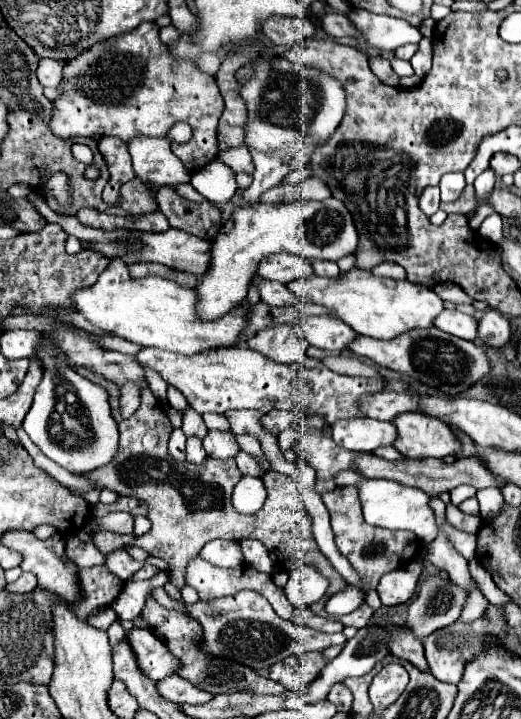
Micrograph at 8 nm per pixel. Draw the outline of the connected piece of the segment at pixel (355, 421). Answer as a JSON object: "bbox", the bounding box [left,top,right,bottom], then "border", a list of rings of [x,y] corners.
{"bbox":[332,418,396,452],"border":[[[350,418],[334,422],[332,440],[354,452],[372,452],[378,446],[388,446],[396,438],[396,426],[392,422],[378,422],[370,418]]]}

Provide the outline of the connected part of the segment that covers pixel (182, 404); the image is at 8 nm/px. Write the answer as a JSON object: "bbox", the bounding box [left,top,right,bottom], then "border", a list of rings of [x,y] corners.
{"bbox":[168,386,188,414],"border":[[[168,386],[168,404],[170,404],[174,410],[178,410],[180,414],[184,414],[184,412],[186,412],[186,408],[188,408],[186,398],[184,398],[184,396],[182,396],[182,392],[180,392],[180,390],[176,390],[174,386]]]}

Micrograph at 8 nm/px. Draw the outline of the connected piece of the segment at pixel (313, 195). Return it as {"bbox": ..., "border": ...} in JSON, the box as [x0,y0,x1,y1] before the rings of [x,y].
{"bbox":[294,176,330,200],"border":[[[308,176],[300,184],[296,184],[294,188],[298,190],[300,198],[308,198],[308,200],[324,200],[330,196],[328,186],[324,186],[324,182],[320,178],[314,178],[314,176]]]}

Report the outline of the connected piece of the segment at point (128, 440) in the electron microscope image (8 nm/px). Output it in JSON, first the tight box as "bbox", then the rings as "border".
{"bbox":[88,374,254,590],"border":[[[94,374],[92,382],[98,386],[102,384],[110,394],[112,416],[120,428],[120,450],[108,466],[90,472],[88,478],[94,480],[100,488],[108,488],[120,496],[138,498],[148,504],[147,517],[152,527],[148,533],[136,537],[134,545],[148,551],[150,556],[168,562],[168,578],[180,590],[184,586],[184,562],[194,558],[206,542],[216,538],[250,538],[250,522],[254,522],[254,518],[246,518],[244,514],[234,512],[230,502],[232,490],[242,480],[242,474],[232,458],[206,458],[202,466],[174,464],[166,452],[172,426],[154,394],[146,388],[142,392],[140,408],[134,412],[134,416],[124,420],[118,412],[118,388],[112,382],[104,382],[102,376]]]}

